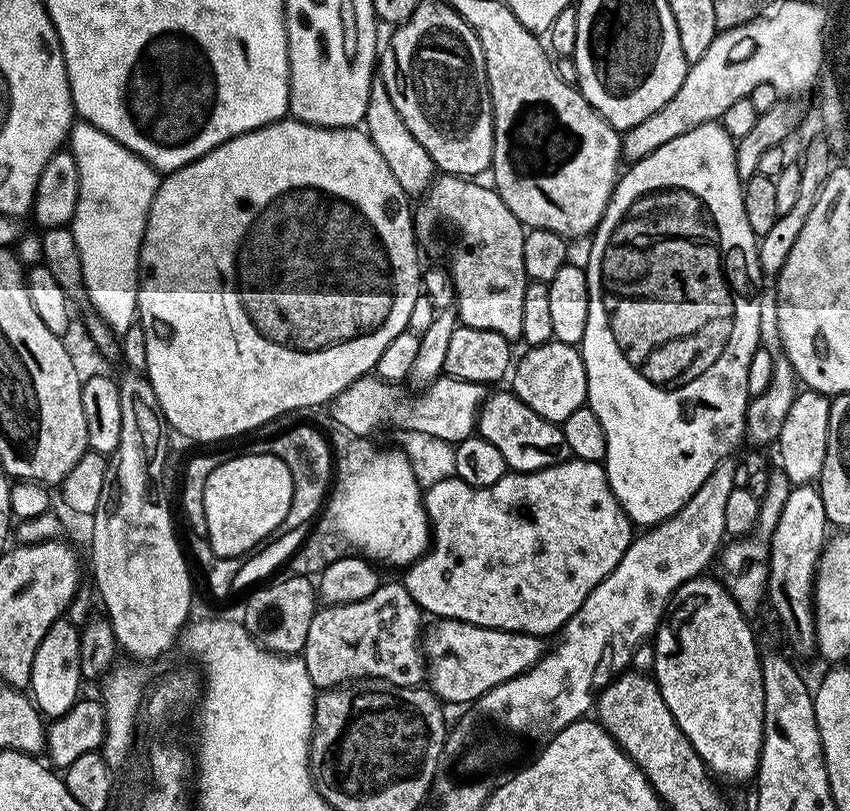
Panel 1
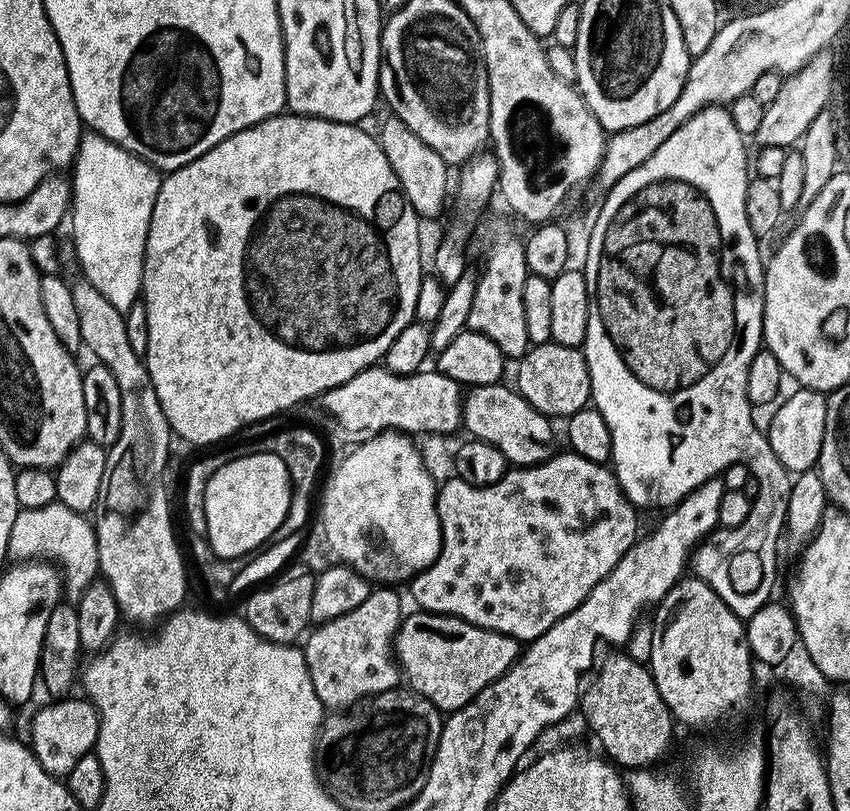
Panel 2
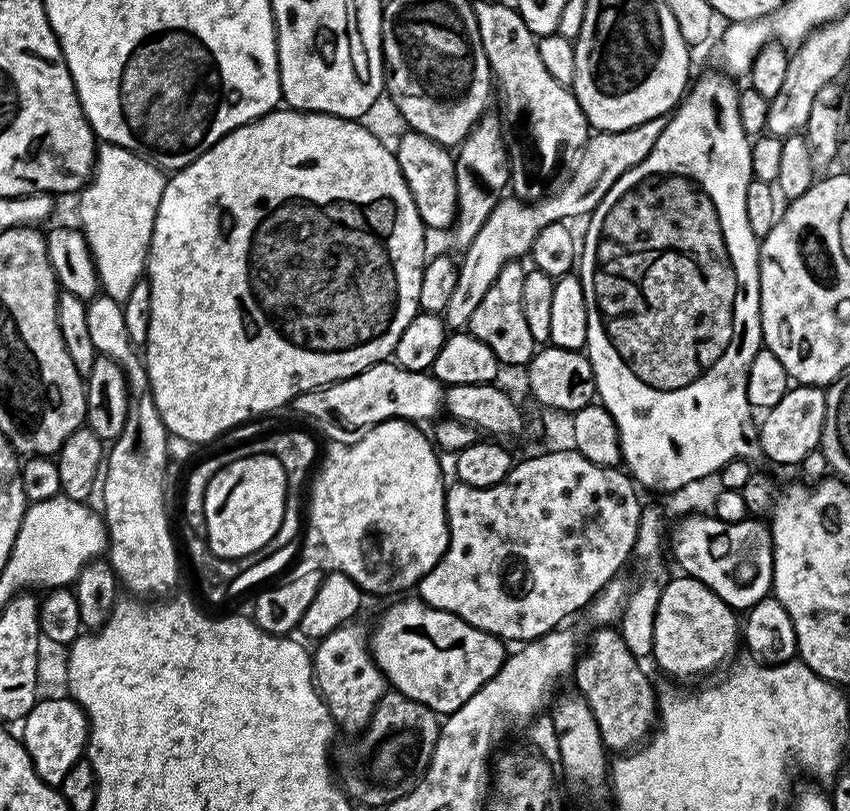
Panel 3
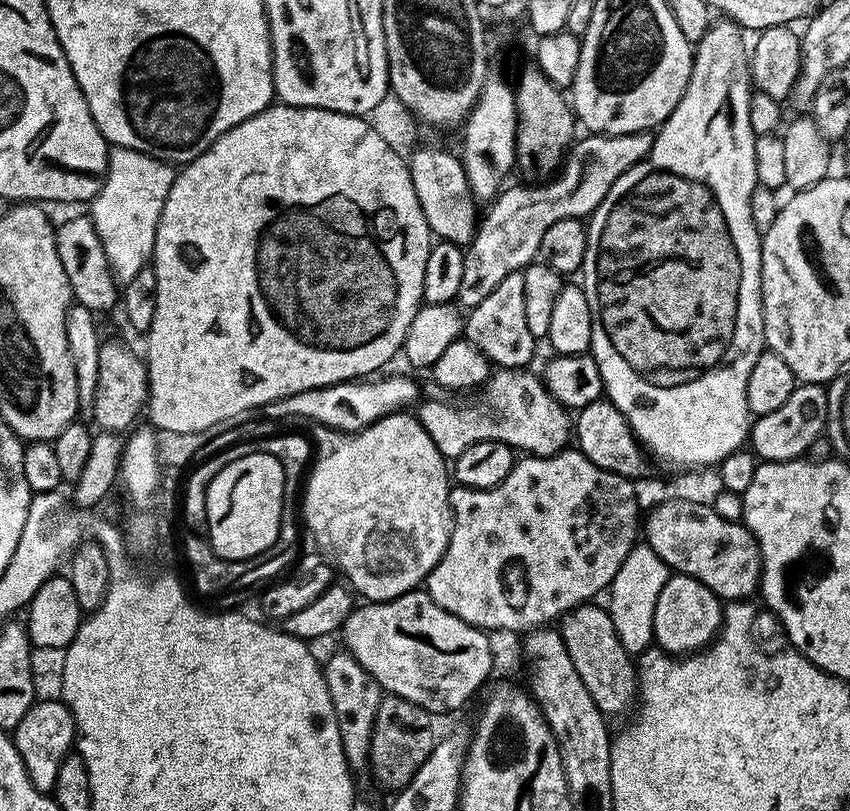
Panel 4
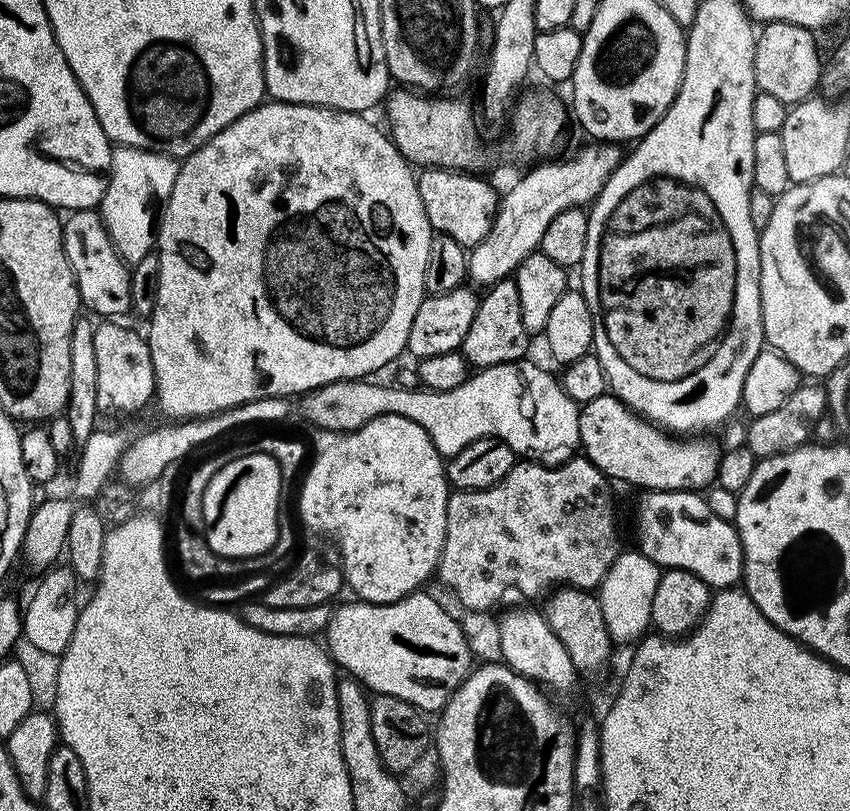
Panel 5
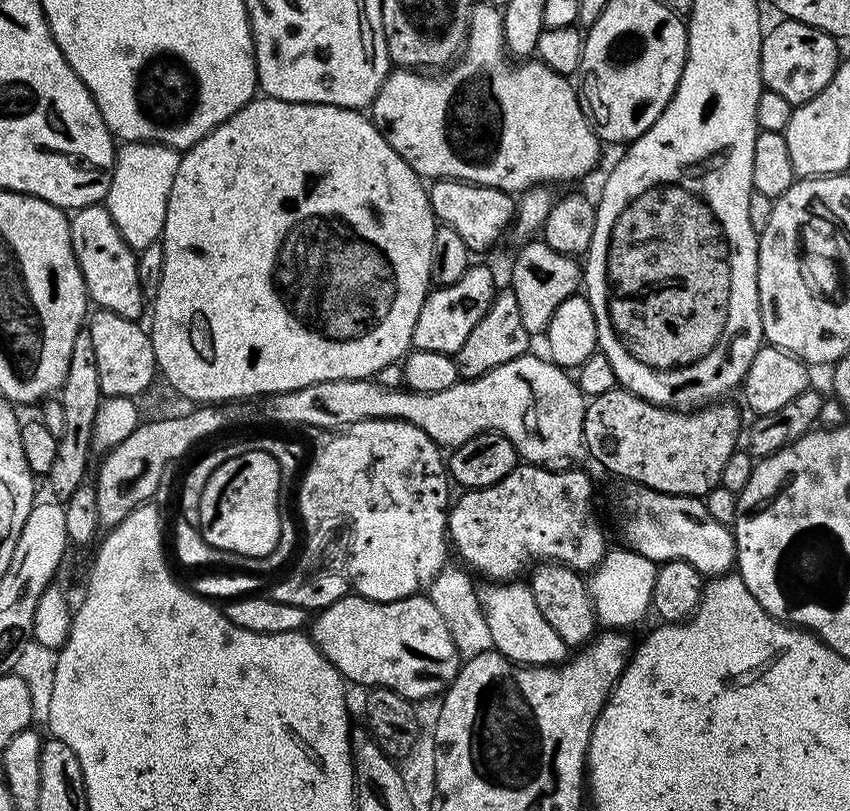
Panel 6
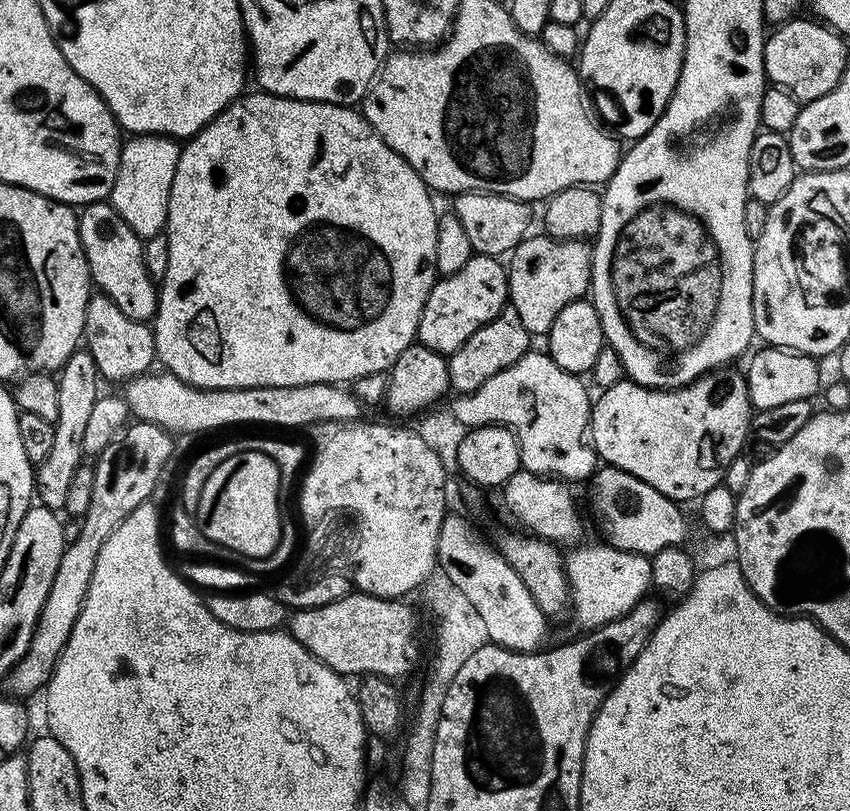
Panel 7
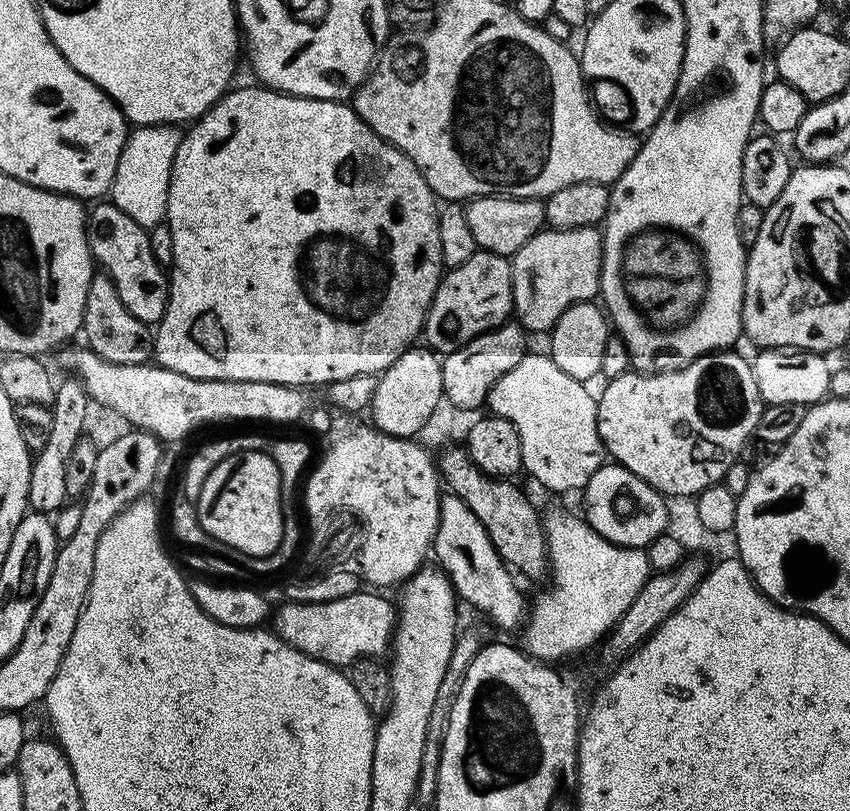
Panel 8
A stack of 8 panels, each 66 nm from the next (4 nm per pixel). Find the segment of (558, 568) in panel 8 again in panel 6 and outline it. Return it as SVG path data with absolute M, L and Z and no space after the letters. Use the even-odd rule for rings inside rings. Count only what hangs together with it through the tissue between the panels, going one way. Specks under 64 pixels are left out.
M631 550L604 553L604 561L590 573L587 581L588 593L592 596L592 604L596 608L597 621L606 628L631 629L642 618L638 612L624 612L624 608L652 608L652 591L658 564L650 558L643 557Z

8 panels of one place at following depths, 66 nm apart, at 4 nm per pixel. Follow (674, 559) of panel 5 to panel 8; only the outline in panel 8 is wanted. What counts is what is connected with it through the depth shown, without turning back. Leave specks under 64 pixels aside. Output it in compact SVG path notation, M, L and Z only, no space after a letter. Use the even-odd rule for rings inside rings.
M606 462L596 470L582 489L581 496L584 519L611 544L645 549L649 542L667 531L668 506L665 497L620 464Z

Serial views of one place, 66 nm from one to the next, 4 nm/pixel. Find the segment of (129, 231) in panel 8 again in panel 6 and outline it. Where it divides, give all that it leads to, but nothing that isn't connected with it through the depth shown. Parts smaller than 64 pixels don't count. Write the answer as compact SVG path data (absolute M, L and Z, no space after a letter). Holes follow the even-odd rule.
M103 203L91 204L85 208L77 208L69 219L71 245L74 246L75 257L78 258L78 266L82 270L82 278L86 282L88 299L97 309L113 312L127 320L139 321L140 315L145 315L146 298L142 294L142 286L138 286L138 262L137 253L125 242L118 226L114 226L114 220L110 218L107 207Z

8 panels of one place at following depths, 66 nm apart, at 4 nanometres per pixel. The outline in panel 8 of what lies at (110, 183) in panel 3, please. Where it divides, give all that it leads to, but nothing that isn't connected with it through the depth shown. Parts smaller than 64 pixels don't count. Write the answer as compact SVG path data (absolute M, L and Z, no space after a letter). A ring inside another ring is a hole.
M146 124L129 131L128 141L118 158L118 170L114 170L110 200L118 206L118 210L122 210L122 214L130 214L138 226L151 230L155 224L165 223L170 174L181 135L181 129L174 124Z

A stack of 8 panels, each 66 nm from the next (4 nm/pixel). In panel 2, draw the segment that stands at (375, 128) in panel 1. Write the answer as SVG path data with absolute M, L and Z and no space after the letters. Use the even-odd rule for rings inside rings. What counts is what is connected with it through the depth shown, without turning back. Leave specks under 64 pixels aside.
M389 115L387 119L380 132L378 131L378 139L386 154L386 162L390 162L398 178L404 197L408 199L417 216L427 218L438 215L448 196L450 165L438 158L438 154L434 154L434 150L426 146L426 142L422 142L422 138L418 138L418 134L414 134L414 130L410 130L410 126L403 124L397 116Z

